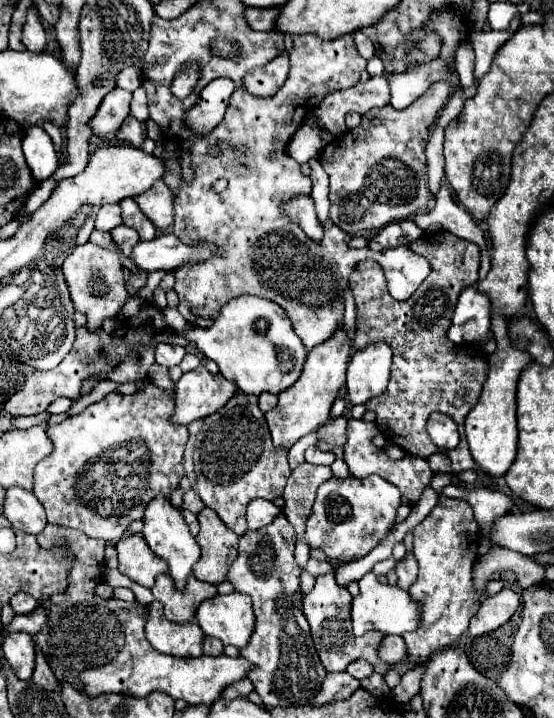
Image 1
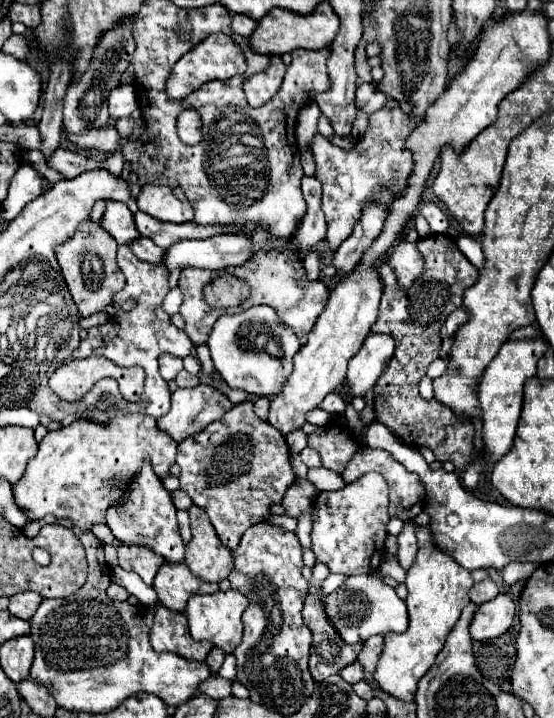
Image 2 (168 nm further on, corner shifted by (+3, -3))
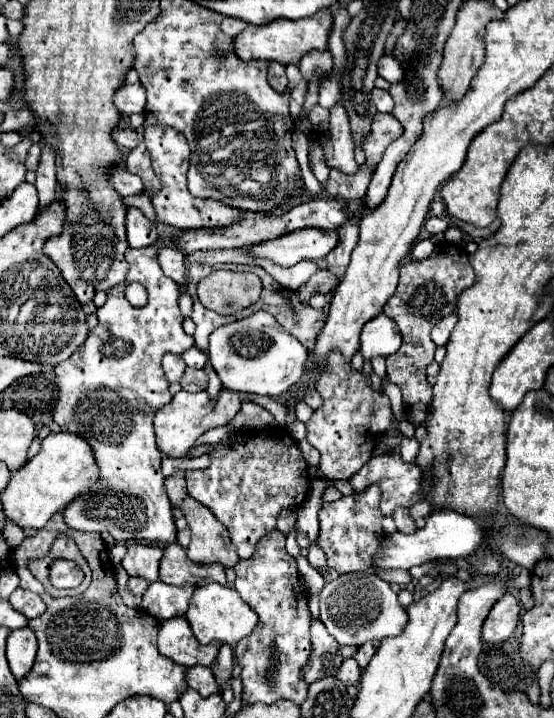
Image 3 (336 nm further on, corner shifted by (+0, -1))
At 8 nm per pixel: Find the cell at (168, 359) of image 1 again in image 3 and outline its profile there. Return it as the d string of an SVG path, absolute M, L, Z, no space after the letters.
M166 353L166 355L162 357L162 369L164 369L164 373L166 373L166 379L168 379L170 383L174 383L174 381L180 381L180 377L182 377L182 373L184 373L184 369L186 369L186 363L184 363L184 359L182 359L180 355Z

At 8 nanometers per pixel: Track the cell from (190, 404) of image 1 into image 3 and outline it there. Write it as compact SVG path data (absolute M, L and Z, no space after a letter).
M228 389L220 391L218 399L210 399L206 391L200 393L186 393L180 391L172 397L168 405L164 405L156 417L154 417L154 427L156 427L156 439L158 439L158 449L162 449L168 457L184 457L186 451L196 443L196 439L214 427L228 425L234 415L240 411L240 395L232 393Z

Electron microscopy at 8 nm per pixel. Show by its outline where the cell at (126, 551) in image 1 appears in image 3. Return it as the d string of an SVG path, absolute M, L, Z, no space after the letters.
M130 545L126 557L122 559L122 567L128 575L136 575L142 579L158 581L158 565L162 559L162 549L158 545Z

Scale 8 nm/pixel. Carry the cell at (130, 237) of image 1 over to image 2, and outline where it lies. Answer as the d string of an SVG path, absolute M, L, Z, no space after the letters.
M139 237L139 239L135 239L129 247L133 249L133 253L135 253L141 261L161 265L161 253L165 253L165 249L157 247L157 245L155 245L153 241L149 241L147 237Z

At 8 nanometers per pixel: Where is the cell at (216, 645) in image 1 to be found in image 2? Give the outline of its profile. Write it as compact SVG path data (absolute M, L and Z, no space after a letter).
M213 647L211 653L207 655L205 663L207 663L207 667L209 667L209 671L211 671L213 675L219 673L219 669L221 669L221 665L223 665L223 659L225 659L225 653L223 653L221 649L217 649L217 647Z

